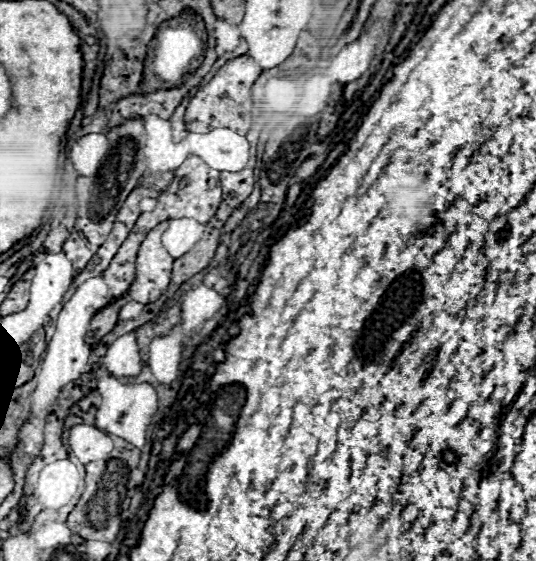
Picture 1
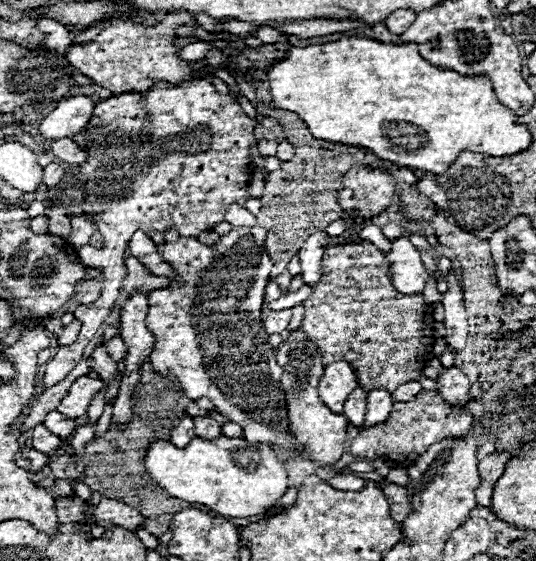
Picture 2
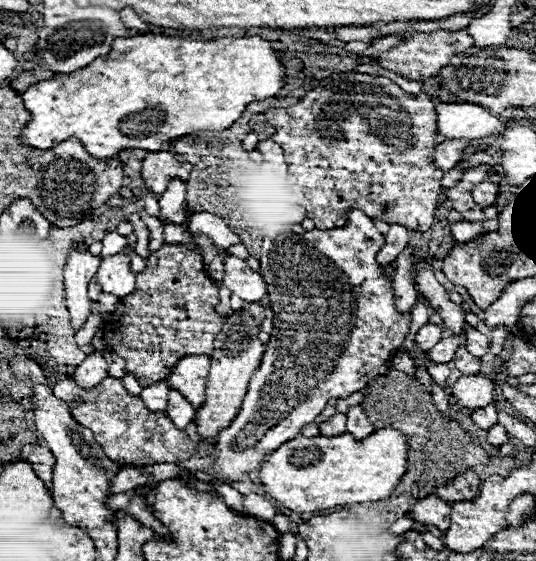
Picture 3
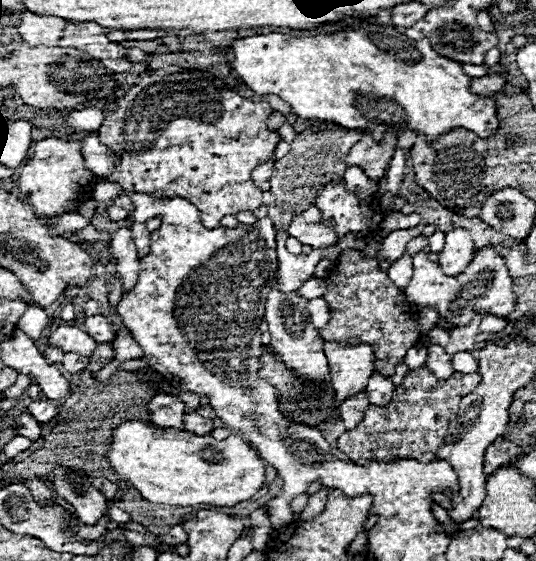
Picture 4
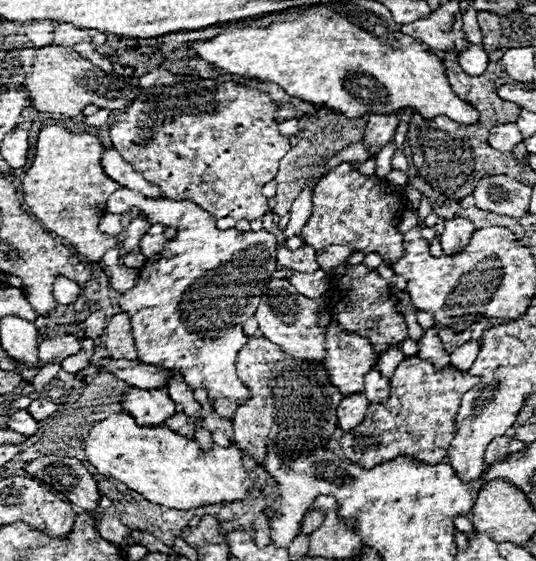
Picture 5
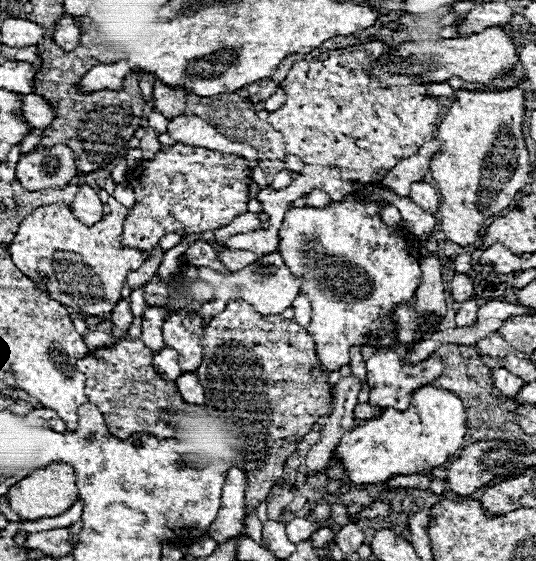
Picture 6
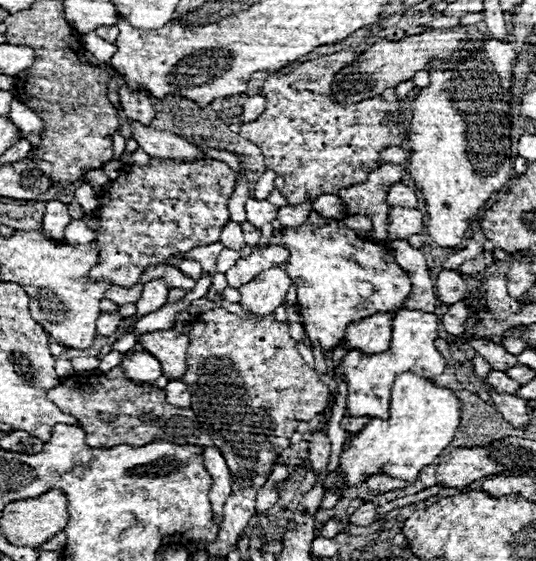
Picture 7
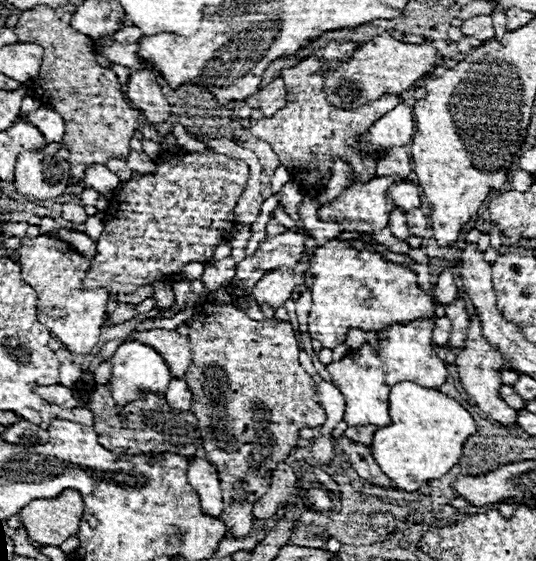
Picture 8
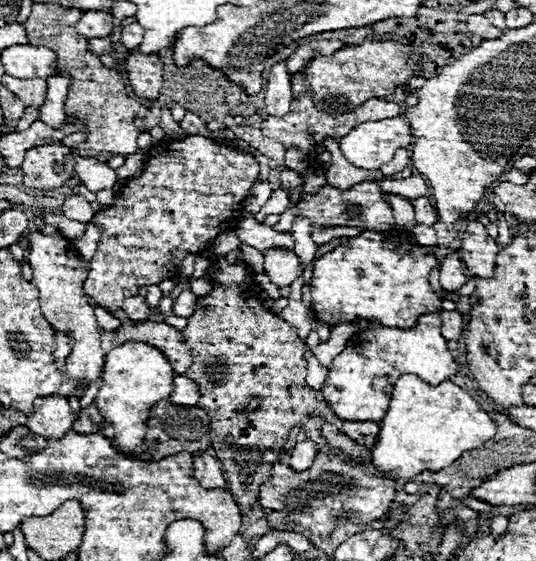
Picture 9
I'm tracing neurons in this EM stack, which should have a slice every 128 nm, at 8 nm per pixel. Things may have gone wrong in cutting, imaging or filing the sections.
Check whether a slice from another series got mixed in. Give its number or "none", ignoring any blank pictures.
1

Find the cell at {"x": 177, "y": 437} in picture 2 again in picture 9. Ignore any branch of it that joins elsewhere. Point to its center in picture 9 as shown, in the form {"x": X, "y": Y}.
{"x": 358, "y": 384}

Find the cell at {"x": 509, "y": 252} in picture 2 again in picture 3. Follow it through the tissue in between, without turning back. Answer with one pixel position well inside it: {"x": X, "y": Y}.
{"x": 20, "y": 226}

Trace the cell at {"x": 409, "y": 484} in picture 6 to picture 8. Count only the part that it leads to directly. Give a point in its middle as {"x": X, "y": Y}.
{"x": 360, "y": 458}

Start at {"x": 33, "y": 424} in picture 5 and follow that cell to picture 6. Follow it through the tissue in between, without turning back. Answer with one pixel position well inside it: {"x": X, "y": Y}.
{"x": 535, "y": 393}

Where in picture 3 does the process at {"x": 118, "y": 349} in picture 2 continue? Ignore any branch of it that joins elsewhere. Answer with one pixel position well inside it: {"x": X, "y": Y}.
{"x": 428, "y": 335}

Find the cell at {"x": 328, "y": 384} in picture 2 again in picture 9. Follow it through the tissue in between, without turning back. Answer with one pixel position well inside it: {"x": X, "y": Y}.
{"x": 168, "y": 340}

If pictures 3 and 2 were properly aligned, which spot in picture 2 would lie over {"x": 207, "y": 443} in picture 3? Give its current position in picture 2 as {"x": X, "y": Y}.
{"x": 328, "y": 443}

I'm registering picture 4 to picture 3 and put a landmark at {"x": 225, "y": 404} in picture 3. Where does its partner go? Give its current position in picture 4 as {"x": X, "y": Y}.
{"x": 310, "y": 404}

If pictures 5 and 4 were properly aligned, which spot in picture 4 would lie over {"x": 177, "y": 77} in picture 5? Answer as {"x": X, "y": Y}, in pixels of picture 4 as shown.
{"x": 184, "y": 71}

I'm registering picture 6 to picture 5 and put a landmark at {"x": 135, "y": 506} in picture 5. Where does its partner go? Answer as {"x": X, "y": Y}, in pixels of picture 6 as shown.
{"x": 408, "y": 492}

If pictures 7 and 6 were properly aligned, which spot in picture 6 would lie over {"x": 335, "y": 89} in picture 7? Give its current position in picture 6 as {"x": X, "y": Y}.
{"x": 355, "y": 75}

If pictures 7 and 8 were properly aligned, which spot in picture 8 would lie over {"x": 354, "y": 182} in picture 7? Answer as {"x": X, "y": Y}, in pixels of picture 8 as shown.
{"x": 362, "y": 187}

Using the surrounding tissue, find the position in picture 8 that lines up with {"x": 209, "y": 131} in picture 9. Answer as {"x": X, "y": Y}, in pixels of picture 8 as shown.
{"x": 207, "y": 136}

